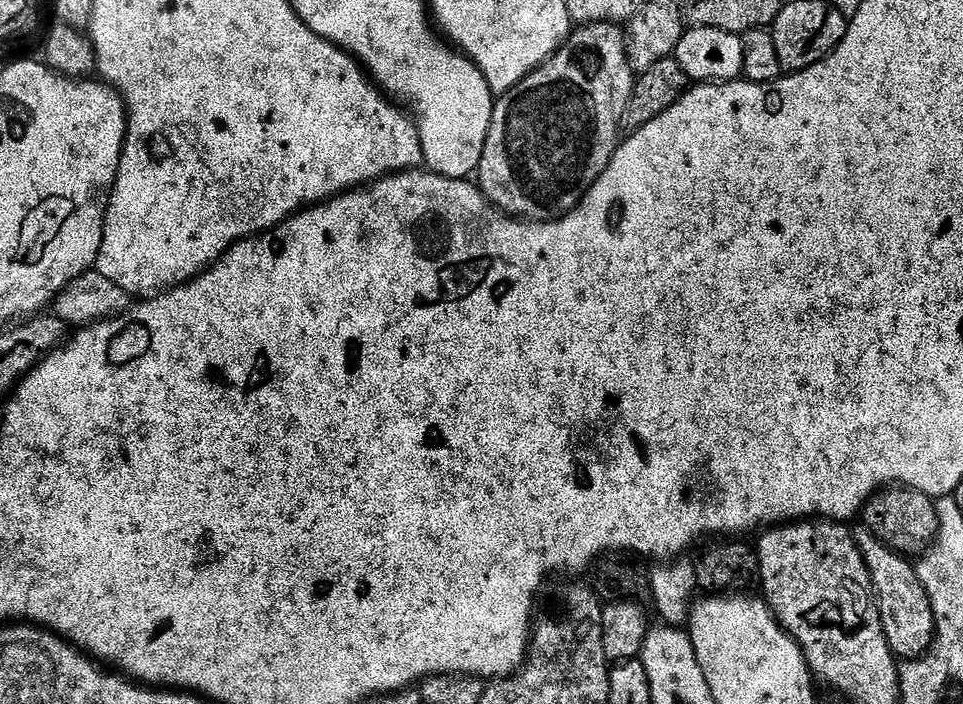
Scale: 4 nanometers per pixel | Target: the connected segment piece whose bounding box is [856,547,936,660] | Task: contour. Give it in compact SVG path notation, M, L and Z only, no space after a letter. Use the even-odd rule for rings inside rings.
M889 547L885 552L872 554L872 565L863 569L863 579L857 583L856 594L861 605L875 604L876 616L889 639L893 653L904 660L919 658L929 648L936 634L936 620L929 595L917 578L915 567L899 558ZM886 560L886 562L884 562ZM880 566L885 571L874 575L870 570Z

